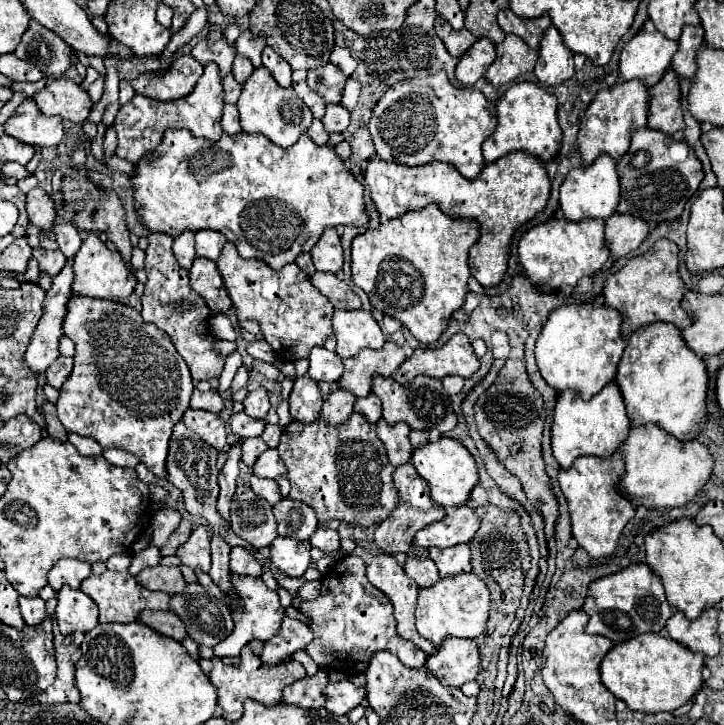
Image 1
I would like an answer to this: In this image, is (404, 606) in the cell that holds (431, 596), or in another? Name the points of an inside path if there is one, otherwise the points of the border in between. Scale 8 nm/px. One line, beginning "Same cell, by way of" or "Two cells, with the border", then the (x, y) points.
Two cells, with the border (419, 588), (417, 607), (415, 610), (415, 626), (418, 630), (418, 633), (422, 635), (422, 637), (429, 639), (435, 646)

